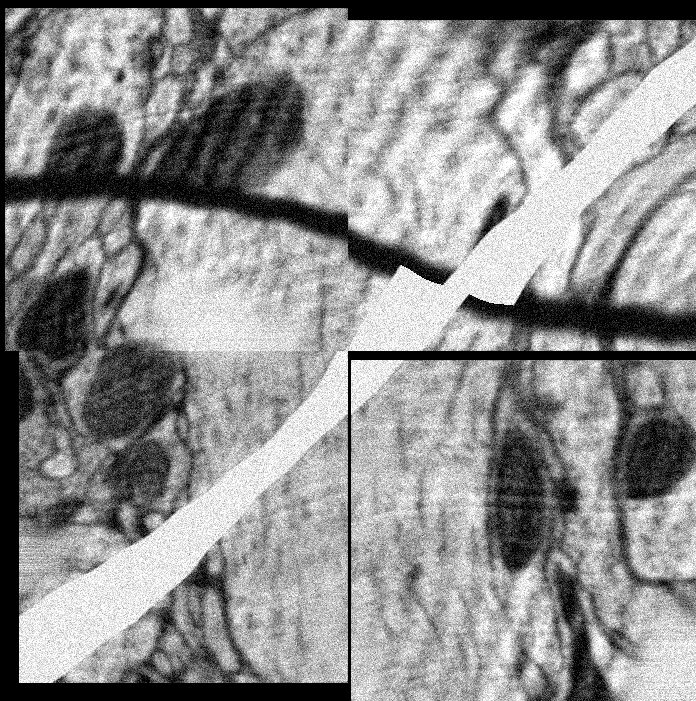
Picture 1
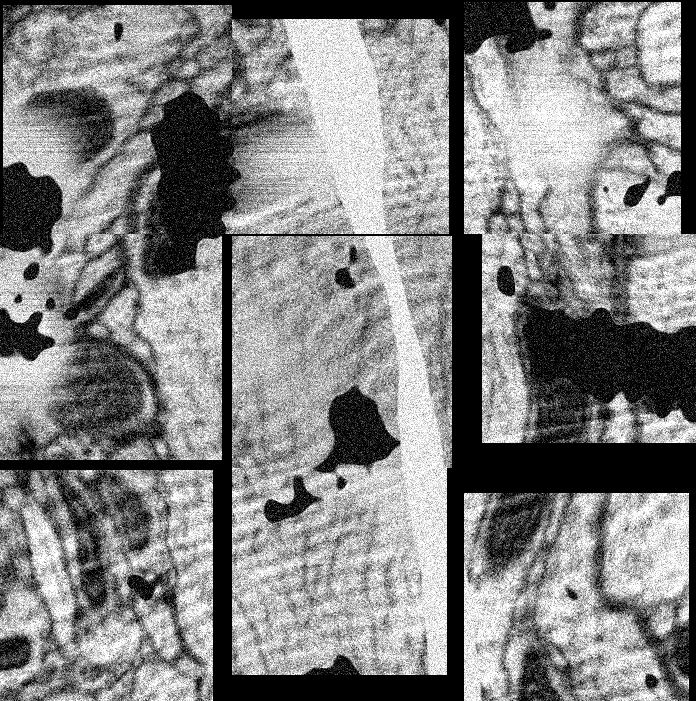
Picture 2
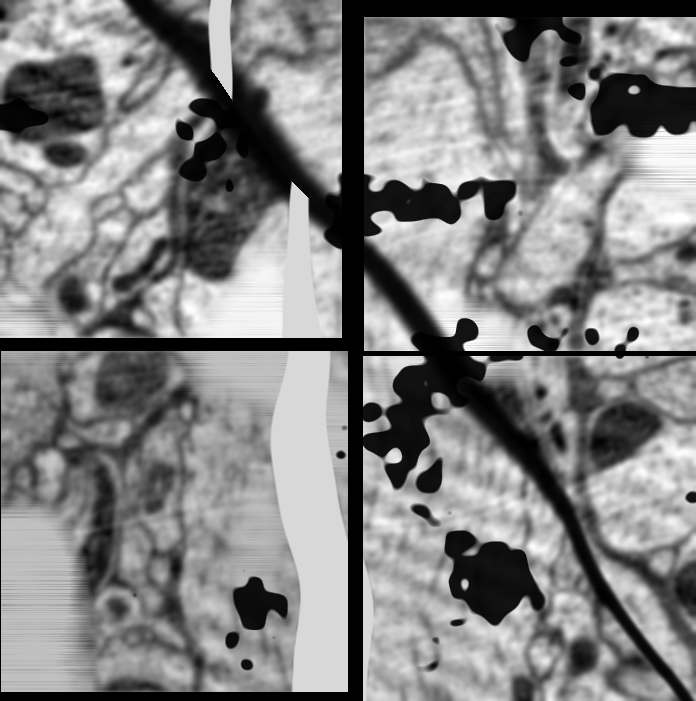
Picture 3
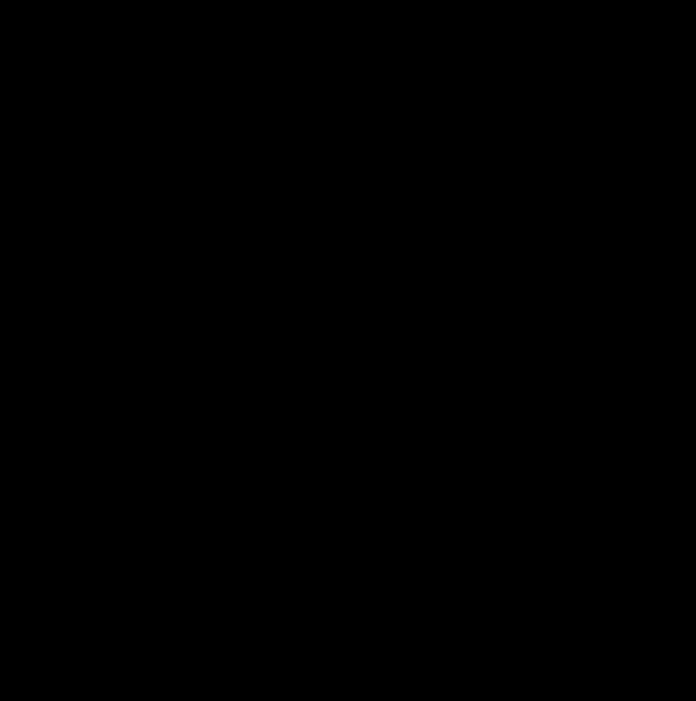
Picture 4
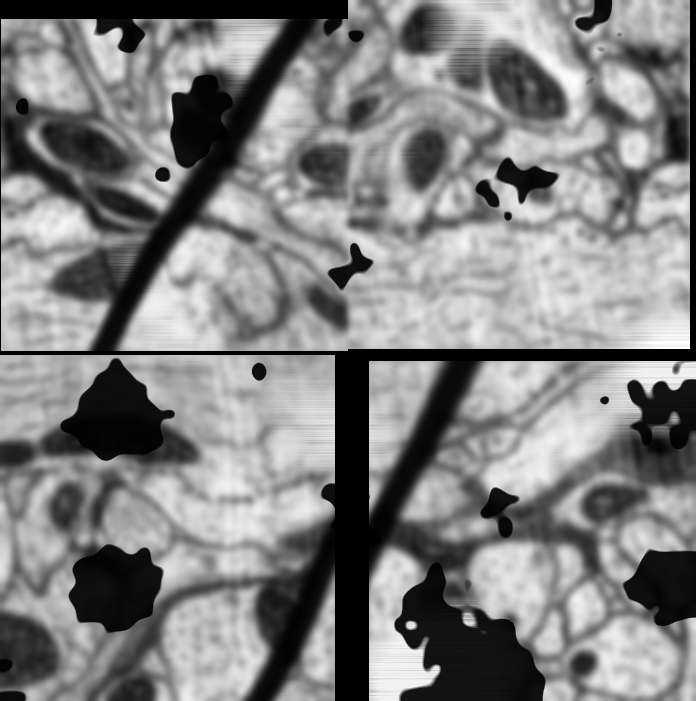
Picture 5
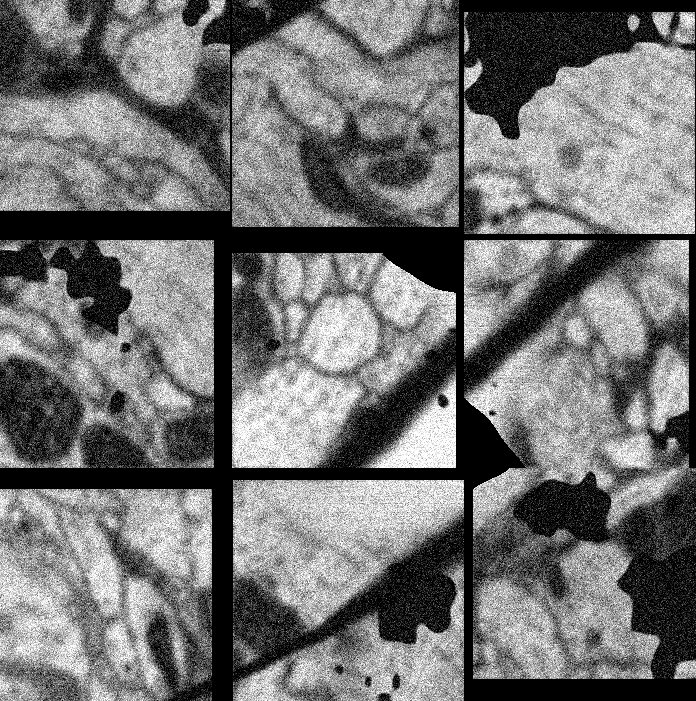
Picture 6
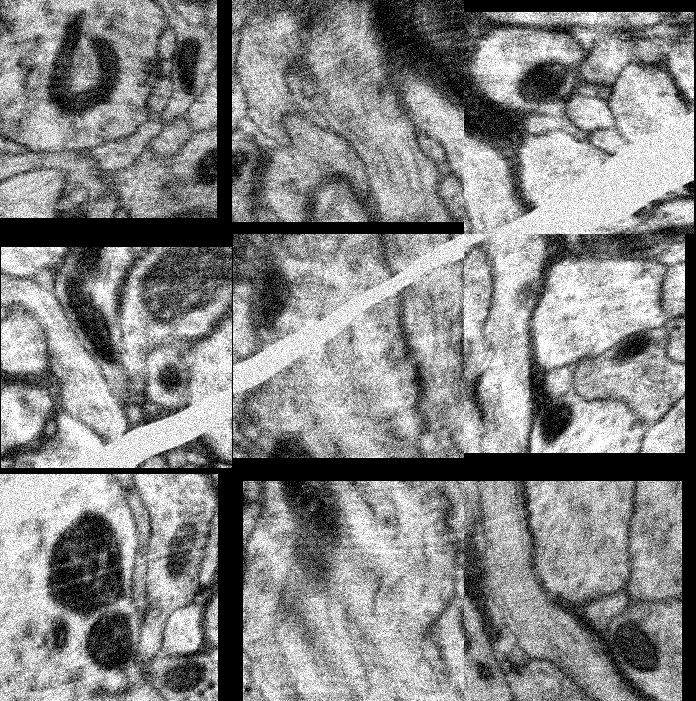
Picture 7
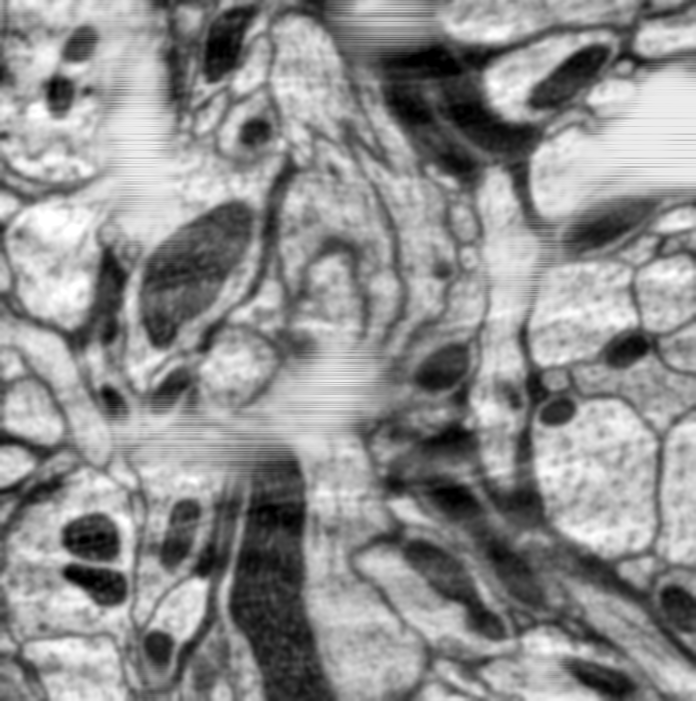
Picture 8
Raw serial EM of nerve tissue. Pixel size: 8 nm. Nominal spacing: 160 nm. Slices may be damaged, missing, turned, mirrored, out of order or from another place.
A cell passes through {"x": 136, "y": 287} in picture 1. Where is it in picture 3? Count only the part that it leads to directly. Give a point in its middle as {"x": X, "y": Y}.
{"x": 160, "y": 300}

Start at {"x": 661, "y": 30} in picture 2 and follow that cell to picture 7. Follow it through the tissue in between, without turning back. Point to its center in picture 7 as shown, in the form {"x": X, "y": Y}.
{"x": 653, "y": 117}

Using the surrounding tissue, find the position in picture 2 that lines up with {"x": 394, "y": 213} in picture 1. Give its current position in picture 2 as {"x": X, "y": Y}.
{"x": 435, "y": 167}

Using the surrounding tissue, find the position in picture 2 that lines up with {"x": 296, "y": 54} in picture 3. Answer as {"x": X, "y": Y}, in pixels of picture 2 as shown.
{"x": 391, "y": 52}

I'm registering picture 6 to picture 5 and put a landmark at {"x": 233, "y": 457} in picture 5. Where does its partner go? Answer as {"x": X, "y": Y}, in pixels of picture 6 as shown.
{"x": 271, "y": 121}

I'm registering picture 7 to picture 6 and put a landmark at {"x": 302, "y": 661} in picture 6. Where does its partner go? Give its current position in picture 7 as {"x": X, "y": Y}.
{"x": 249, "y": 398}

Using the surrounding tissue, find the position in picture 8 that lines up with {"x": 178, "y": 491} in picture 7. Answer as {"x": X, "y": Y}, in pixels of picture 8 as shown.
{"x": 174, "y": 474}

